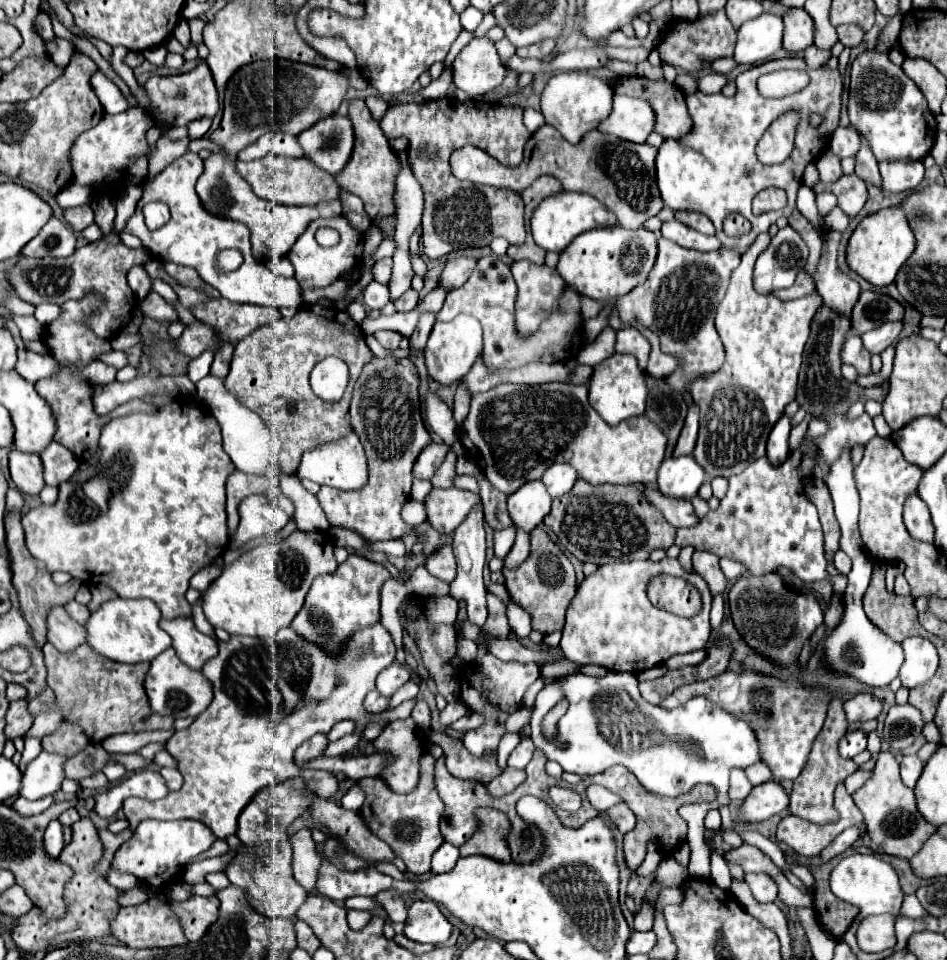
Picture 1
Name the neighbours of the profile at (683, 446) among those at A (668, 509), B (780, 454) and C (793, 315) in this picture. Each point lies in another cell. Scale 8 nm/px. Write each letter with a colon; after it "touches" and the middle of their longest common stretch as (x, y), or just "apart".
A: apart
B: apart
C: touches (698, 426)

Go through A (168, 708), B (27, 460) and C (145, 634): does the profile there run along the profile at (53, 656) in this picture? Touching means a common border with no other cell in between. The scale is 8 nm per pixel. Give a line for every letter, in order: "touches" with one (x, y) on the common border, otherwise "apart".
A: touches (148, 699)
B: apart
C: touches (112, 659)

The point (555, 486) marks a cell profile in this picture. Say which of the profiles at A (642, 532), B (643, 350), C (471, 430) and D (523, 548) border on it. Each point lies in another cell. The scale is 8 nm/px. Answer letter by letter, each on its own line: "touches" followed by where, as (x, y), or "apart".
A: touches (568, 491)
B: apart
C: touches (561, 462)
D: apart

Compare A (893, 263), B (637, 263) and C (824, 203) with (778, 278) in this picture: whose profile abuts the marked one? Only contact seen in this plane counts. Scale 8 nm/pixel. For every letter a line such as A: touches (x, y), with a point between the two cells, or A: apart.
A: apart
B: apart
C: apart

